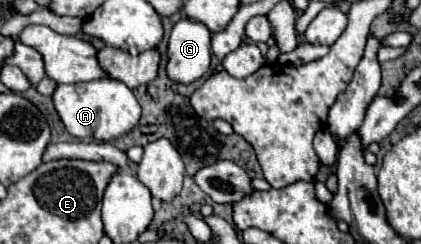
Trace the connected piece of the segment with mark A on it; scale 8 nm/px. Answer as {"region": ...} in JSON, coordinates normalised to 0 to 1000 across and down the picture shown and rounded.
{"region":[[[245,320],[235,336],[183,336],[173,352],[140,344],[126,385],[126,418],[159,541],[192,574],[268,574],[302,549],[335,484],[335,434],[316,369],[264,320]]]}

